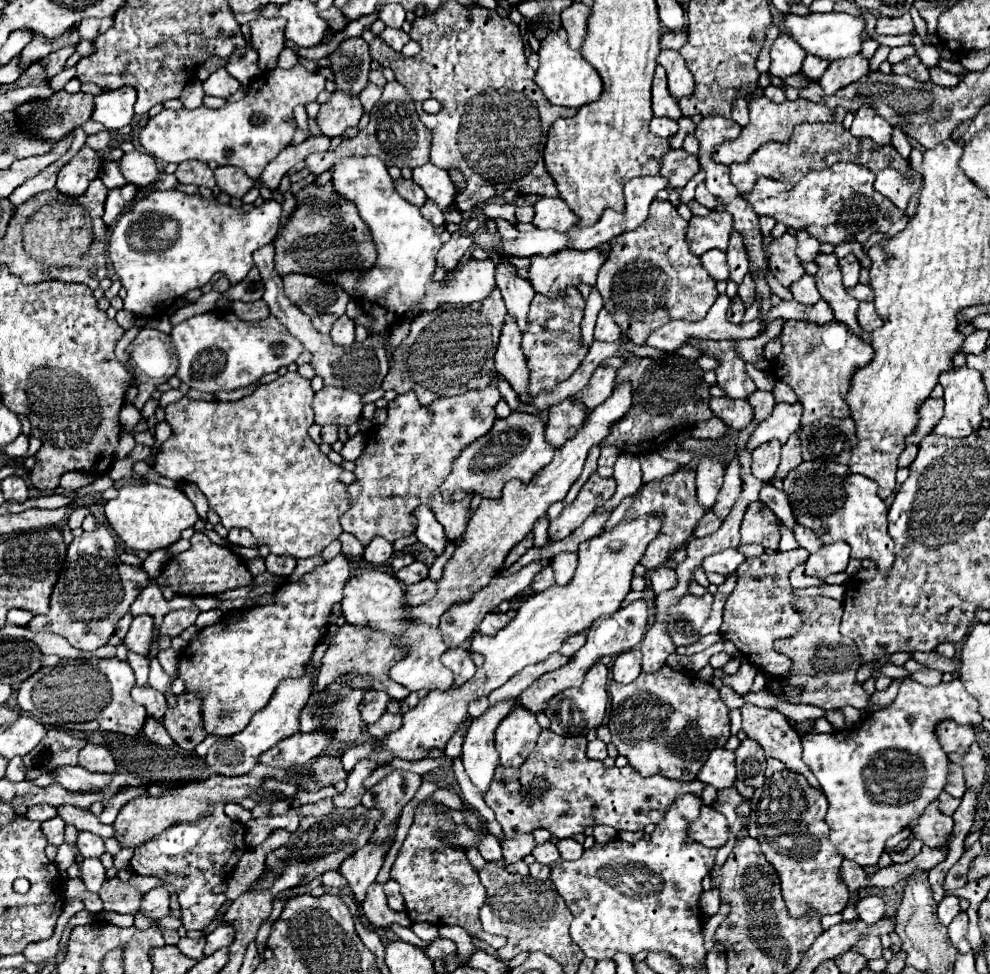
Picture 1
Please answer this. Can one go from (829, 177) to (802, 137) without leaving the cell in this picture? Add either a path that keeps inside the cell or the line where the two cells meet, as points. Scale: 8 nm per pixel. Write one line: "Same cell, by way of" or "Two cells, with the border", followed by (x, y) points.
Two cells, with the border (763, 176), (790, 184), (797, 184), (808, 172), (818, 171), (825, 167), (833, 166), (836, 162), (843, 161), (861, 164), (869, 168), (876, 175)

